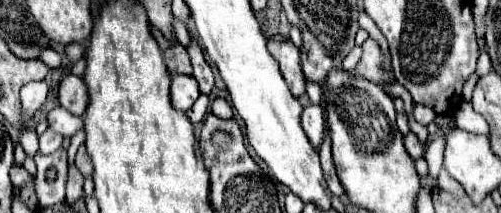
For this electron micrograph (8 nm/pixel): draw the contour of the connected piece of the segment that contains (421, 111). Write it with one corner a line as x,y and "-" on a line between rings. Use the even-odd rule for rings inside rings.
414,103
414,119
422,125
430,125
434,119
436,119
436,113
432,109
428,109
426,105
420,105
420,103

